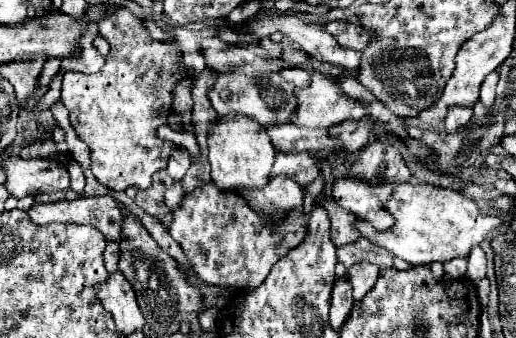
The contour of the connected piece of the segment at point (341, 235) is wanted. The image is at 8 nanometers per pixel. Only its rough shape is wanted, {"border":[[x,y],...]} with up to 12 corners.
{"border":[[331,196],[323,208],[331,218],[331,240],[337,248],[359,240],[355,216]]}

